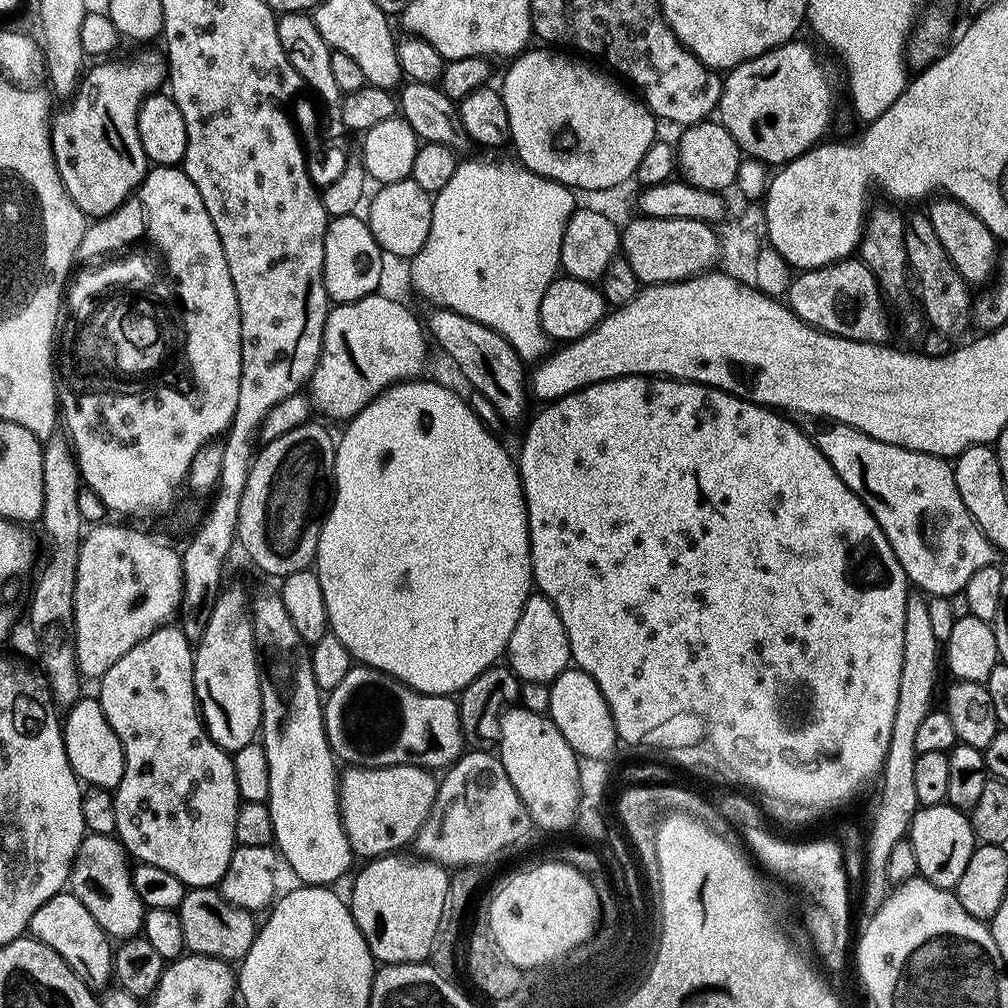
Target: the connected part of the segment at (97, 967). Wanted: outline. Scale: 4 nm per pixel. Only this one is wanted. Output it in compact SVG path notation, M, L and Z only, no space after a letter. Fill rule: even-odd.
M71 891L60 892L42 906L38 906L34 918L28 924L28 932L54 949L79 974L83 984L87 984L93 990L109 987L114 976L113 941L100 929L98 922L94 922L90 910L86 910L86 906L82 906L82 902L78 902L78 898L72 895Z

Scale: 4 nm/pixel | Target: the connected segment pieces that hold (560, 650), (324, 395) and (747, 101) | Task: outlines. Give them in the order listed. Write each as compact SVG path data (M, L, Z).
M532 594L522 606L521 617L518 618L513 633L510 634L506 664L516 673L521 681L530 684L551 685L570 666L572 651L566 634L566 626L562 626L562 618L558 618L558 610L545 596Z
M375 292L352 303L333 305L324 323L319 361L308 383L309 403L324 415L347 422L395 383L419 377L428 364L428 338L417 318L400 302Z
M793 38L779 48L742 62L723 77L723 82L718 120L736 139L745 157L753 156L756 160L783 166L825 139L824 131L832 120L832 84L811 46L803 44L800 38Z

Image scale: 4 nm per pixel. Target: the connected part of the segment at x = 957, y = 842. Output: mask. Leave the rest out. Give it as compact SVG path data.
M947 802L917 807L912 816L910 839L914 846L917 873L934 886L949 890L955 889L966 871L966 862L970 862L972 852L978 847L971 819Z

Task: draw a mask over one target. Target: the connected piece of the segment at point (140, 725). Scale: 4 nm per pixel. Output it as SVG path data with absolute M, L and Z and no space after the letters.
M165 626L154 629L145 640L138 642L138 646L126 650L126 654L122 654L122 658L118 658L114 662L114 666L110 666L110 670L106 670L106 674L99 677L98 680L98 684L100 684L100 693L98 693L100 705L114 730L114 734L118 734L124 751L122 782L114 790L116 813L118 814L116 836L120 843L124 845L124 851L133 861L158 866L161 870L166 870L166 874L174 874L174 878L178 878L184 883L185 889L216 888L221 878L226 874L226 866L230 866L232 852L238 846L234 834L234 822L238 818L238 810L242 801L238 794L238 782L234 778L231 755L225 752L223 748L219 748L210 738L207 728L204 727L200 706L196 702L194 666L192 665L194 659L193 645L189 644L180 626L172 627Z

